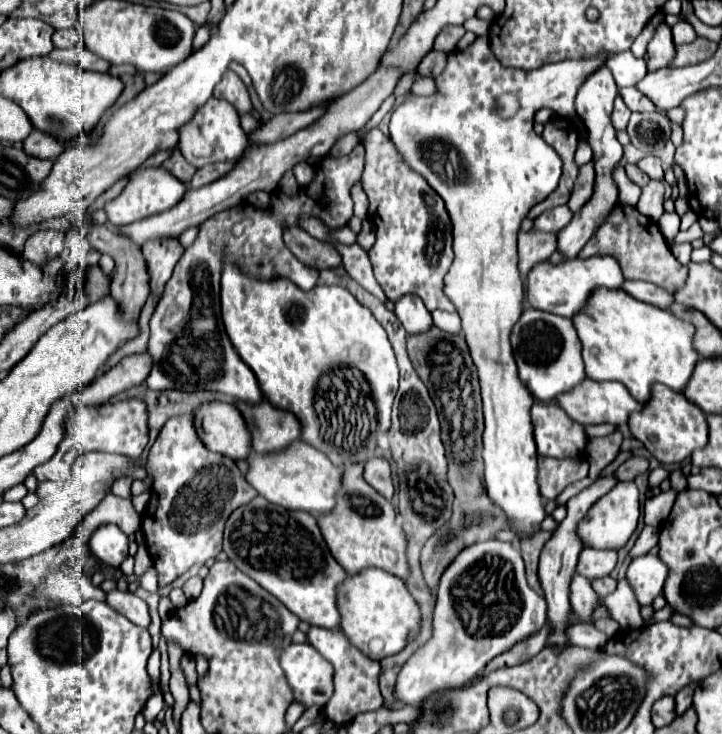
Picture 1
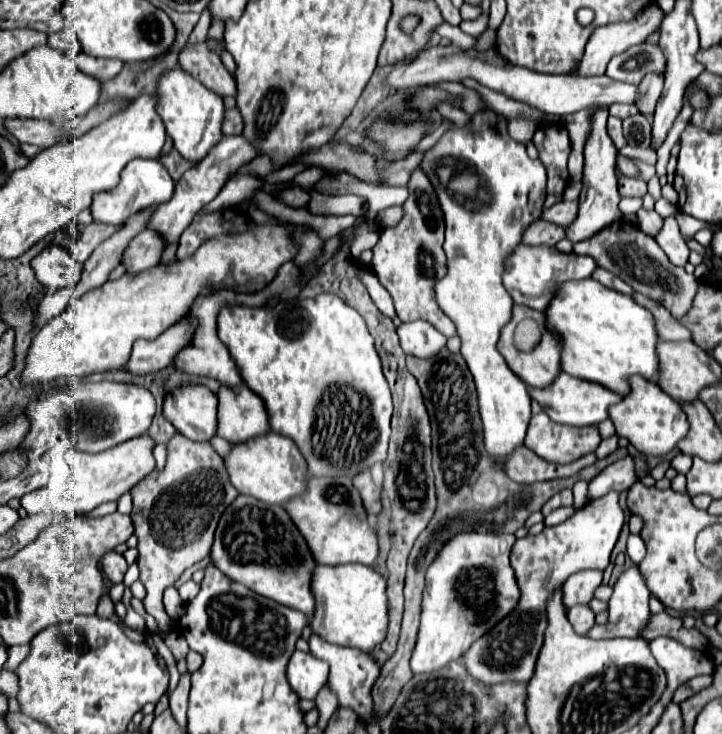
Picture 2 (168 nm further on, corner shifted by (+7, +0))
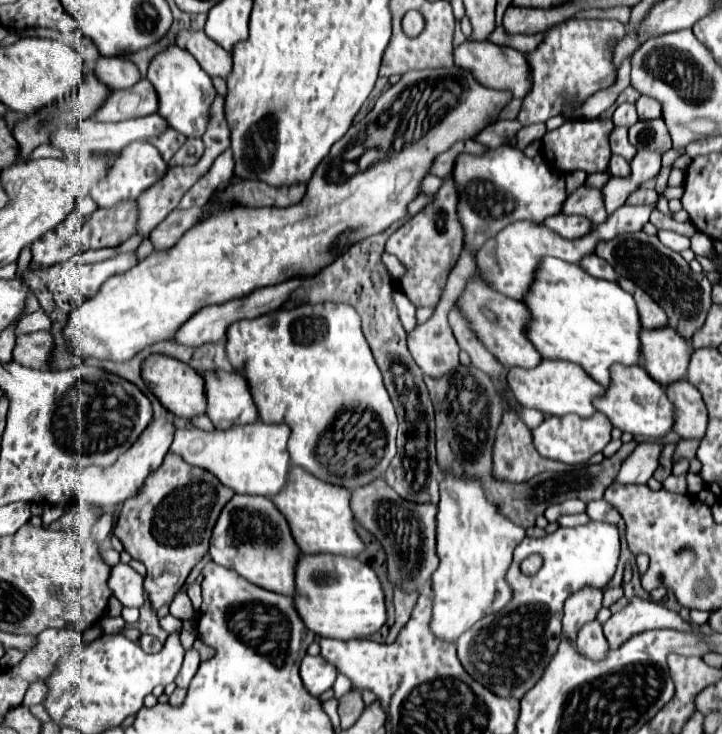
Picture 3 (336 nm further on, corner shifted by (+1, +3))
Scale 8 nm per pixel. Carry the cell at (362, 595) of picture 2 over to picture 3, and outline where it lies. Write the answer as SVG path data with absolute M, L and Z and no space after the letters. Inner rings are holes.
M299 555L295 565L293 607L305 627L319 637L359 639L377 633L385 625L385 599L375 571L355 557Z

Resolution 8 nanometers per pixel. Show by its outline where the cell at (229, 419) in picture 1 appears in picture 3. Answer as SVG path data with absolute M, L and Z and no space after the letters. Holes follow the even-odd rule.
M151 355L141 363L141 377L151 389L151 393L161 401L165 409L175 413L181 419L191 419L193 415L205 413L205 395L203 395L203 377L189 365L169 357L169 355Z

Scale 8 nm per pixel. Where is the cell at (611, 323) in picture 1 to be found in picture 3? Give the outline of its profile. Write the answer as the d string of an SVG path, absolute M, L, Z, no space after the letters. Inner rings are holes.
M543 257L521 303L531 313L527 339L539 355L577 363L603 387L609 385L609 367L613 363L635 365L641 359L639 313L633 297L615 281L595 279L579 265Z

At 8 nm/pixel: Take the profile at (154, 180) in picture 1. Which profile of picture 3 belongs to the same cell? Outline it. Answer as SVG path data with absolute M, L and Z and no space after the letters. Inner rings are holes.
M135 141L113 155L107 175L91 187L91 197L99 207L111 207L123 199L137 199L147 187L157 183L167 171L167 163L161 159L159 151L147 141Z

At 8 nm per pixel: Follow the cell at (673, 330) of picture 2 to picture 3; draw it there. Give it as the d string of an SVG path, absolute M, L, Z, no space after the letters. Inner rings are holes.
M619 277L617 283L619 283L621 289L625 289L627 293L633 295L643 329L659 329L659 327L667 325L667 315L663 313L663 309L653 299L649 299L649 295L643 289L639 289L635 283L631 283L625 277Z

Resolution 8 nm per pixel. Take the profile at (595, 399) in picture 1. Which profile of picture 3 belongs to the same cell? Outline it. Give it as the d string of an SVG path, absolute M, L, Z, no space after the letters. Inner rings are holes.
M541 359L539 365L525 369L525 367L511 367L507 373L507 383L523 407L539 409L545 415L567 415L575 413L581 417L591 417L595 413L595 407L591 407L591 399L595 395L601 395L605 389L595 383L583 367L563 361L563 359Z

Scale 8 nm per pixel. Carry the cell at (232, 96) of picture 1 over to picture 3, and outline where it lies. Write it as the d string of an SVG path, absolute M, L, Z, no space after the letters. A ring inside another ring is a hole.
M183 29L175 37L175 45L189 51L197 63L211 75L211 77L227 77L233 67L233 57L225 49L221 49L215 41L211 41L205 31Z

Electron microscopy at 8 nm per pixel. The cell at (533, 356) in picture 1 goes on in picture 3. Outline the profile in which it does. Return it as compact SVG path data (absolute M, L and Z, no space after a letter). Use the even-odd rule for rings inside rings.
M469 277L467 285L463 289L463 293L457 299L457 307L459 311L467 317L467 321L471 323L471 331L475 331L477 339L485 345L485 349L489 353L493 353L507 369L509 367L535 367L539 363L539 353L535 351L535 347L531 345L531 341L525 337L525 329L529 323L529 311L525 309L525 305L521 301L509 299L497 291L493 291L489 285L485 285L483 281ZM483 311L491 311L495 315L495 321L491 321L489 317L485 317Z

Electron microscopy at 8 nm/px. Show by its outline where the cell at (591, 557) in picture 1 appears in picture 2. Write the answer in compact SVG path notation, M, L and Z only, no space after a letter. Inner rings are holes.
M579 570L573 576L569 576L563 584L565 608L575 604L589 604L601 580L603 580L603 570Z

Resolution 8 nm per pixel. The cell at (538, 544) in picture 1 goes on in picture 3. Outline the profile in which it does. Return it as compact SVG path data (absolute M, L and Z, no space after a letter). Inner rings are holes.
M591 521L585 527L559 527L555 533L543 537L543 539L531 539L525 537L523 543L515 549L515 557L509 565L509 571L505 575L505 581L509 583L513 597L511 601L501 609L501 613L491 613L485 615L465 631L457 639L457 657L465 671L483 687L493 691L497 697L515 697L523 699L523 695L541 679L543 671L547 669L549 661L553 659L557 645L561 641L561 617L563 617L563 603L567 597L573 593L581 591L583 587L595 587L595 589L605 589L607 583L611 581L619 561L619 531L615 525L601 523L601 521ZM531 553L543 555L543 567L539 569L537 575L525 577L519 569L521 561L529 557Z

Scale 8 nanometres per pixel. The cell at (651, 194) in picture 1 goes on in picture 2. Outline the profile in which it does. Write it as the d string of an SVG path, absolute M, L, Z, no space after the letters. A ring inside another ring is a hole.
M645 208L637 212L637 220L639 220L639 228L645 230L645 234L649 236L655 236L663 224L663 218L655 210L645 210Z

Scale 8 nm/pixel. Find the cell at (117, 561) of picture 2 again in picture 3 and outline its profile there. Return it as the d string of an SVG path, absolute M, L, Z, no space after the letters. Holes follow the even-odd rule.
M119 563L111 569L109 587L123 607L141 607L145 601L143 577L129 565Z

